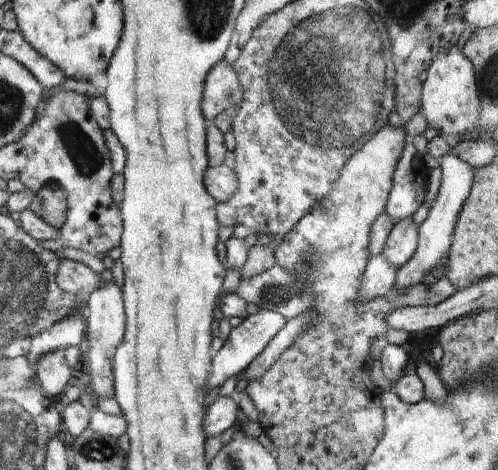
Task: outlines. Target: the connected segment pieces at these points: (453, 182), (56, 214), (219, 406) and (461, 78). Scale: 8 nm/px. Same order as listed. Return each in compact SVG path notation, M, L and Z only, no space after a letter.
M452 152L445 154L440 159L439 167L442 172L441 185L434 202L431 204L427 218L419 224L416 252L412 254L412 258L406 264L398 267L395 274L393 289L398 290L398 292L423 284L426 278L432 274L432 271L440 268L440 264L448 258L457 218L473 185L473 168L470 164L466 164L460 156L456 156Z
M43 187L31 200L29 209L46 224L59 229L67 219L68 200L62 188Z
M220 396L207 408L204 416L204 434L210 436L221 436L222 432L236 425L240 407L235 396Z
M453 46L440 50L428 67L428 76L421 88L421 110L428 127L438 130L440 135L462 136L464 132L476 130L481 111L476 76L472 62Z

